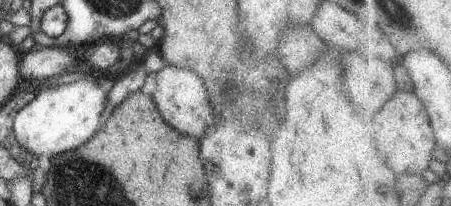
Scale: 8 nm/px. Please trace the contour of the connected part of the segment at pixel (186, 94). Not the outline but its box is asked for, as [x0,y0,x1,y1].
[152,65,213,138]

